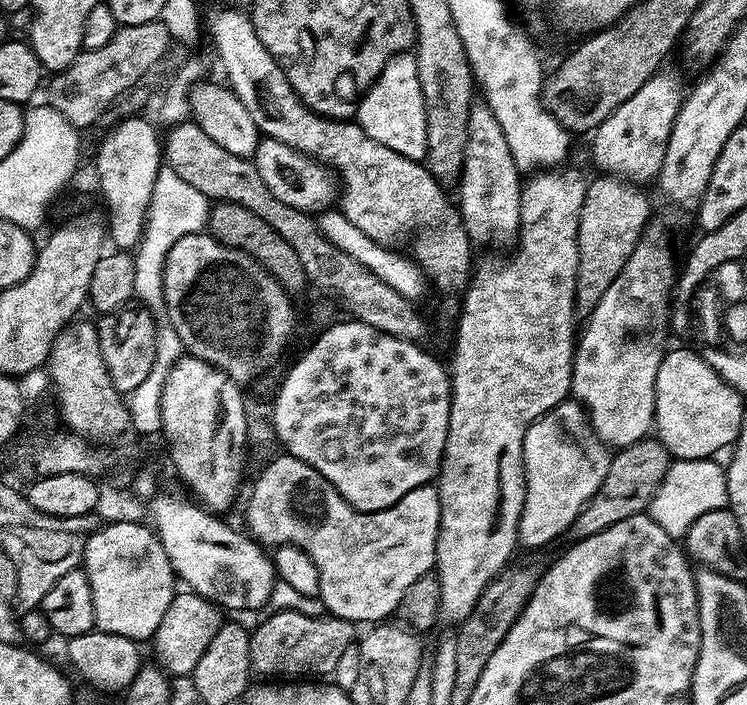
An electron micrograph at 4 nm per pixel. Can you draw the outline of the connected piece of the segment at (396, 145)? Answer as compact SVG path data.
M397 54L388 59L376 83L361 98L354 120L374 142L407 159L420 162L428 154L426 110L422 86L418 82L416 57L412 54L404 55Z

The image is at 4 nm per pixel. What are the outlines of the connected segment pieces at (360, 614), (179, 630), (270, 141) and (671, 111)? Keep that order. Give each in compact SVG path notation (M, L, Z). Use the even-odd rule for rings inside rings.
M279 454L260 472L260 477L256 480L256 485L252 488L252 493L248 496L248 509L244 512L244 520L248 523L247 531L253 540L261 545L279 546L282 544L293 544L298 546L306 554L310 556L314 562L314 566L318 566L318 578L320 579L319 599L324 599L324 604L329 613L334 616L340 616L343 620L351 620L359 622L359 620L368 620L367 622L384 622L389 619L388 616L392 611L399 609L404 603L404 595L406 590L410 590L410 586L414 586L414 582L418 582L418 578L429 575L433 571L436 562L436 539L438 538L438 526L440 525L440 493L432 484L424 484L420 488L410 490L410 494L406 494L398 502L394 502L394 506L390 506L386 510L378 510L377 512L359 512L357 508L352 508L338 494L338 490L334 490L334 486L330 482L326 482L326 478L322 478L322 474L318 474L318 470L314 470L306 462L302 462L298 458L287 454Z
M191 590L177 591L152 637L155 663L173 677L191 675L199 658L205 653L206 646L220 629L222 623L220 615L222 614L219 607L204 596Z
M261 135L254 163L258 174L262 174L262 182L270 186L270 194L274 194L278 202L286 202L286 206L294 206L298 210L312 214L317 210L333 207L337 203L338 180L332 169L312 159L311 156L294 150L294 146L278 142L278 138Z
M667 70L651 76L610 118L606 118L591 133L592 160L600 167L601 173L619 176L637 186L644 186L647 180L655 181L660 175L660 167L670 142L676 114L684 102L686 84Z

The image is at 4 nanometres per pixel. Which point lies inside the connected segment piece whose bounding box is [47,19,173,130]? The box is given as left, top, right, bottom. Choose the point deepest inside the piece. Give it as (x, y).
(86, 90)

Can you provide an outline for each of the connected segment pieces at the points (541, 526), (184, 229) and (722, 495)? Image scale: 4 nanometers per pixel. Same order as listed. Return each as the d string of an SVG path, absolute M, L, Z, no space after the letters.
M575 400L562 401L535 420L524 439L524 509L520 519L519 543L538 548L575 523L584 503L602 486L612 456L596 439L586 413Z
M161 167L158 178L154 182L152 201L148 207L148 219L144 225L144 234L134 249L134 290L135 299L149 310L164 308L164 263L166 254L170 254L170 246L178 242L186 234L202 232L208 226L210 201L202 195L190 182L182 182L178 174L170 167Z
M702 458L671 461L668 466L663 482L660 483L658 490L652 496L648 507L648 515L666 530L673 538L680 538L687 532L690 525L693 524L694 518L701 517L702 514L710 510L716 510L727 507L728 504L728 477L727 471L722 464L716 463L715 459Z

